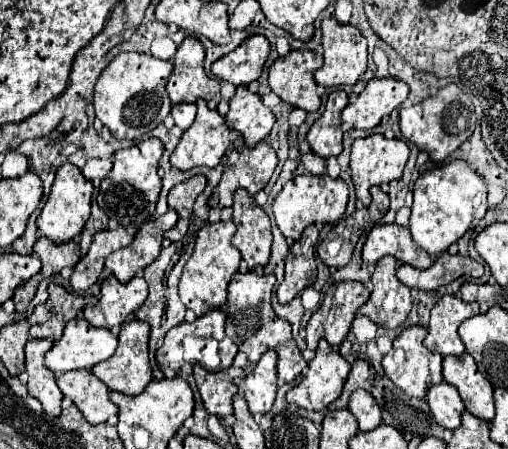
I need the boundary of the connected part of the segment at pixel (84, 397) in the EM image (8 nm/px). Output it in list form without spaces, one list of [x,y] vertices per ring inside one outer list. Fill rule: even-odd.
[[[91,371],[63,373],[57,377],[57,385],[91,425],[105,423],[111,415],[117,415],[117,405],[109,399],[109,387]]]

